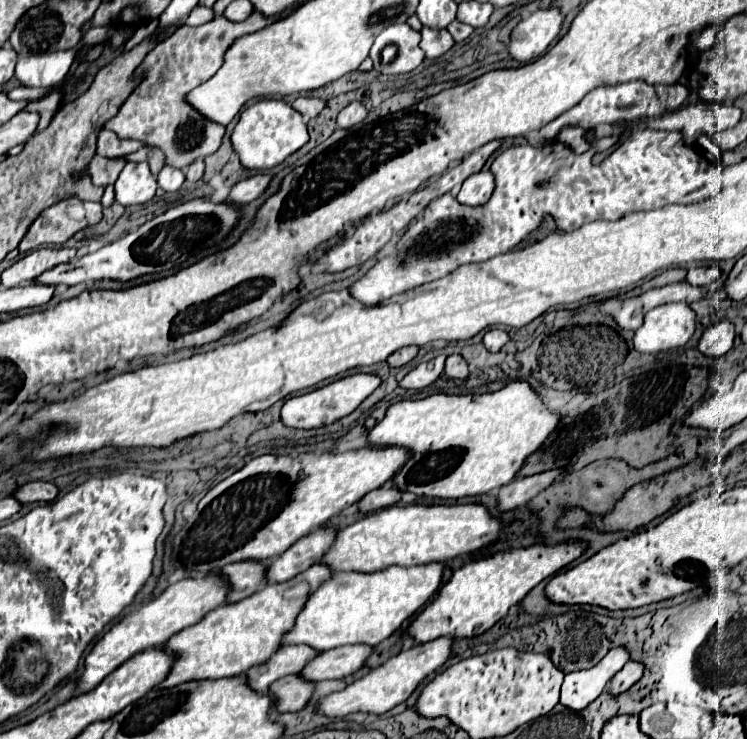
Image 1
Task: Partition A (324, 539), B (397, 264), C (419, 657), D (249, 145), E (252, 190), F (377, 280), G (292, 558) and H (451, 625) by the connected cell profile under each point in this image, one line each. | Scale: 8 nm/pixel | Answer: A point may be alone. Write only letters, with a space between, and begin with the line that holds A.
A G
B F
C
D
E
H

